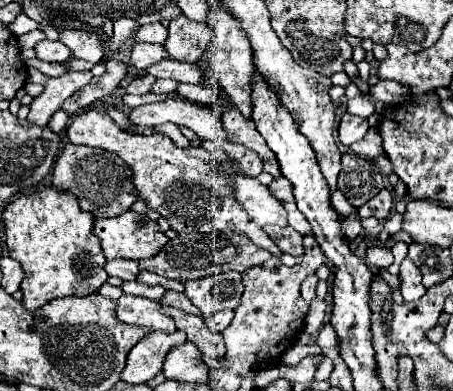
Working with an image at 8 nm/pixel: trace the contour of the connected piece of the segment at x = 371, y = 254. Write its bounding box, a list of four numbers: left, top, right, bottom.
[366,246,394,268]

